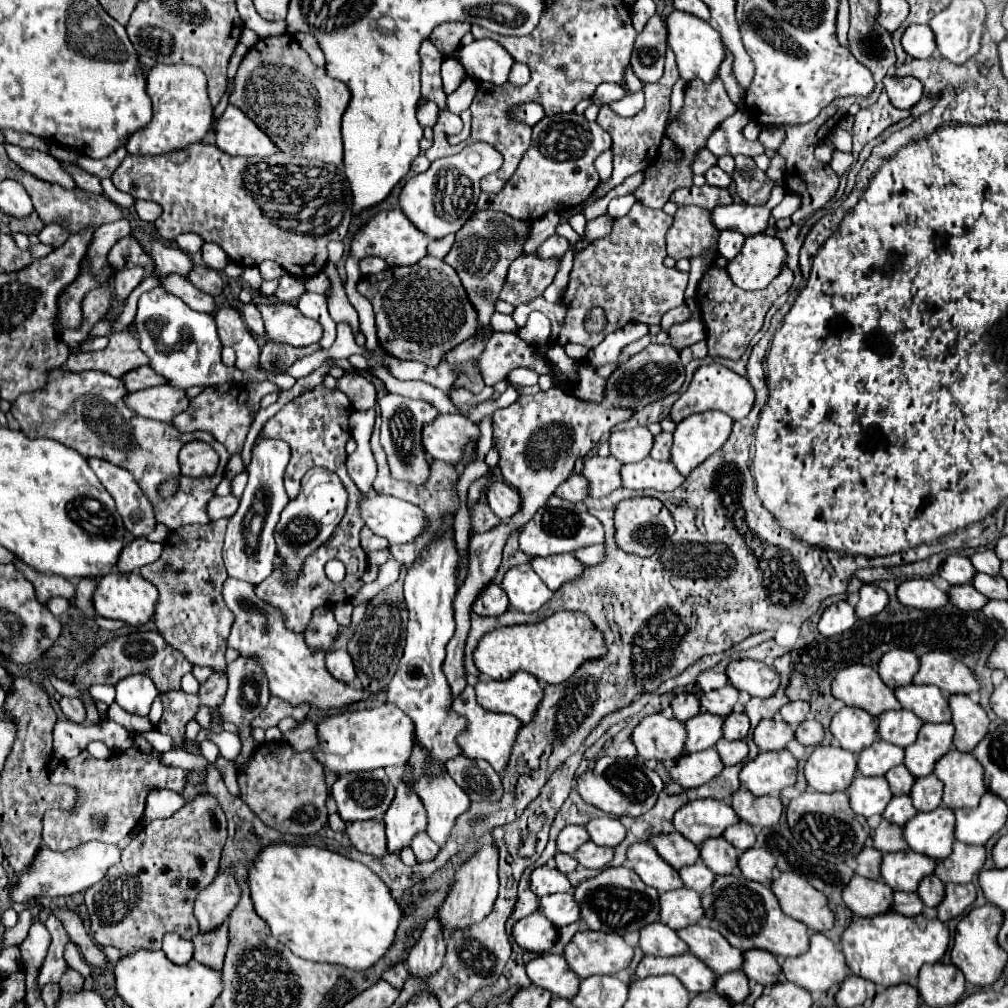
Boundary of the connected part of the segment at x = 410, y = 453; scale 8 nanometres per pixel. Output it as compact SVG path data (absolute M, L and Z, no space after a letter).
M393 393L383 395L379 399L379 407L381 407L381 417L383 417L381 445L387 453L393 477L409 481L413 485L423 485L429 477L429 461L421 447L421 427L423 427L423 423L433 421L439 415L439 411L427 401L409 399L409 397L393 395Z

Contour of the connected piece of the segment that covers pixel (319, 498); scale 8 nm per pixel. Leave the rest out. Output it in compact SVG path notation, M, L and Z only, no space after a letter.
M323 467L309 469L307 475L303 477L301 493L297 495L297 499L287 503L287 507L281 511L279 525L275 527L277 555L285 559L287 577L295 577L301 569L303 559L331 537L333 529L337 527L337 523L345 513L345 507L347 507L347 493L339 477L335 477L335 473Z

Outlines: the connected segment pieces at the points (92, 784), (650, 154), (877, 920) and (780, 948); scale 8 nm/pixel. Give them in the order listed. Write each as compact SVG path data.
M135 735L131 749L123 751L123 753L111 753L107 759L95 759L89 753L79 753L75 763L67 763L63 761L51 775L49 779L55 785L69 785L77 791L77 801L71 807L71 813L63 813L63 809L49 809L43 815L43 843L51 849L57 851L67 851L73 847L79 847L87 841L103 841L103 843L117 843L121 841L143 817L143 809L145 809L145 799L153 789L171 789L181 793L187 787L189 781L189 771L181 769L181 767L169 767L161 761L161 753L157 749L151 747L151 743L141 737Z
M667 49L667 59L665 59L665 73L663 77L649 85L645 83L645 109L633 117L619 117L617 113L613 113L611 109L601 109L597 115L597 123L611 135L613 139L613 175L607 182L601 182L595 189L596 197L604 197L611 189L623 183L625 177L645 171L647 167L651 167L651 163L657 159L659 153L659 145L661 145L661 135L665 135L665 121L667 121L667 113L669 113L669 99L671 99L671 89L675 85L675 81L679 79L679 71L675 65L675 55L671 53L671 49Z
M895 911L873 917L853 917L841 937L841 951L849 971L881 987L899 983L915 985L921 965L937 963L945 955L947 945L949 931L939 919L927 919L925 915L905 917Z
M717 875L711 889L703 893L701 903L709 927L719 931L731 945L739 947L741 951L757 947L771 951L777 957L793 957L809 949L807 925L787 917L781 911L773 891L763 883L749 881L739 875Z

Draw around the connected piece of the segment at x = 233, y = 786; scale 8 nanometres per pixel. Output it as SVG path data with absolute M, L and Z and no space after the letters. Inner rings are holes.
M219 755L219 757L217 757L217 761L215 761L215 767L219 769L219 773L221 773L221 777L223 777L223 781L225 781L225 785L227 785L227 789L229 789L229 793L239 795L237 775L235 775L235 767L233 767L233 765L235 765L235 763L231 763L231 761L223 759L221 755Z

